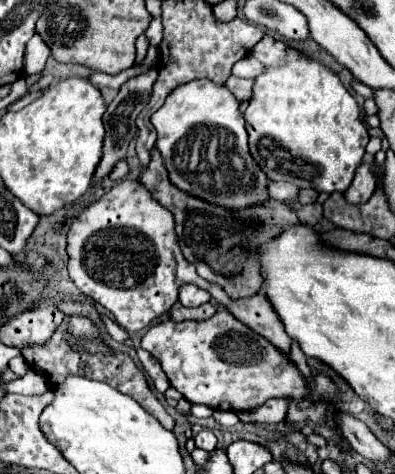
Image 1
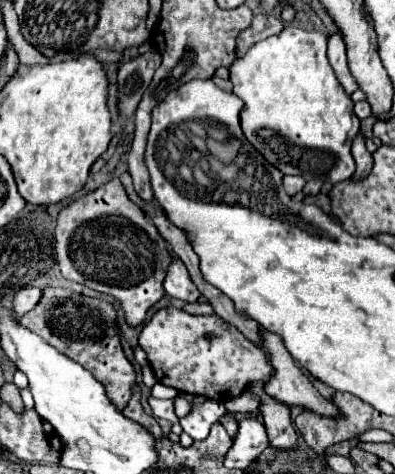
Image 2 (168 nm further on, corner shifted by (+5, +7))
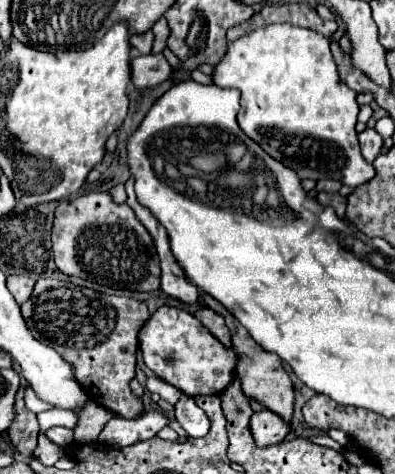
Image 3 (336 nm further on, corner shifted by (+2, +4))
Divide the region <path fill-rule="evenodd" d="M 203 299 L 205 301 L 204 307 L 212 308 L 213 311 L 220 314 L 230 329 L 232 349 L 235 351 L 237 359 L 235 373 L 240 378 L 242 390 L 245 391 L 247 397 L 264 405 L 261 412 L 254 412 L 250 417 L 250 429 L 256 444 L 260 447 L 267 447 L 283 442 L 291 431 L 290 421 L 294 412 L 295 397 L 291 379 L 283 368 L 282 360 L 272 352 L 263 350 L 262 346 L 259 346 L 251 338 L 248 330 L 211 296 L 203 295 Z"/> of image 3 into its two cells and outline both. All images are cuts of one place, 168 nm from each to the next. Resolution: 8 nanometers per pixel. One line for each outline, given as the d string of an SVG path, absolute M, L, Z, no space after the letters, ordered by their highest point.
M203 295L204 307L212 308L213 311L220 314L224 319L225 324L229 327L232 338L232 349L235 351L237 364L236 371L237 377L240 378L242 390L250 399L257 400L264 405L264 408L268 408L269 411L275 412L278 416L282 416L283 420L290 423L292 420L294 410L294 391L291 379L288 373L285 372L282 360L273 355L272 352L266 352L262 346L259 346L248 330L239 323L230 312L226 312L225 307L218 304L216 300L209 295Z
M268 408L254 412L250 417L250 429L256 444L260 447L283 442L291 431L290 423Z

